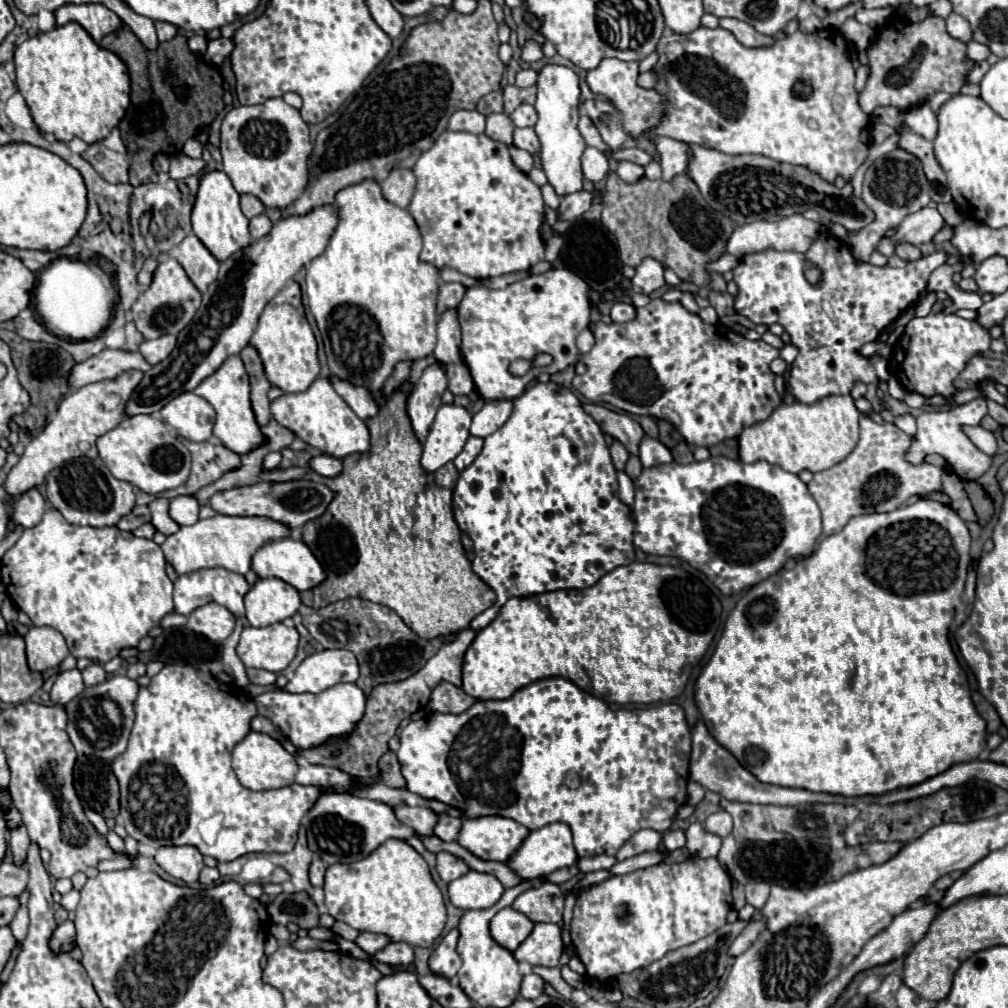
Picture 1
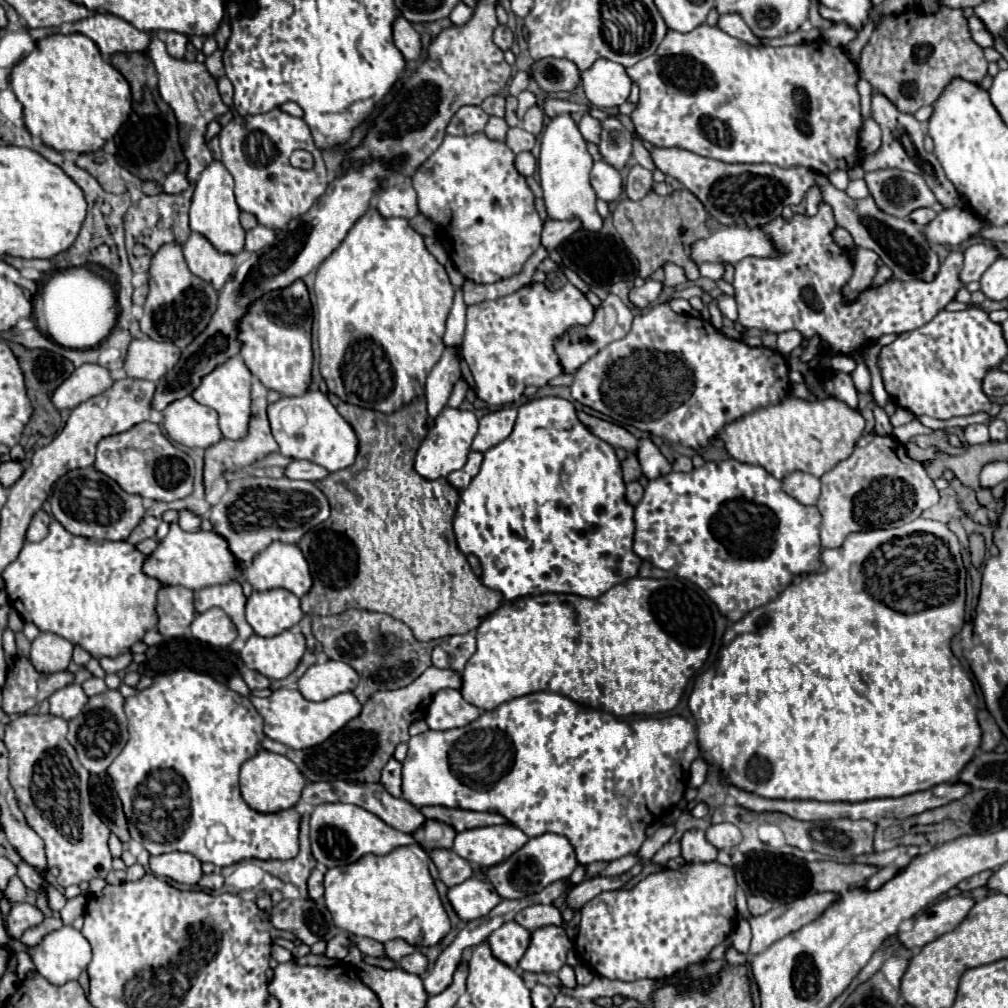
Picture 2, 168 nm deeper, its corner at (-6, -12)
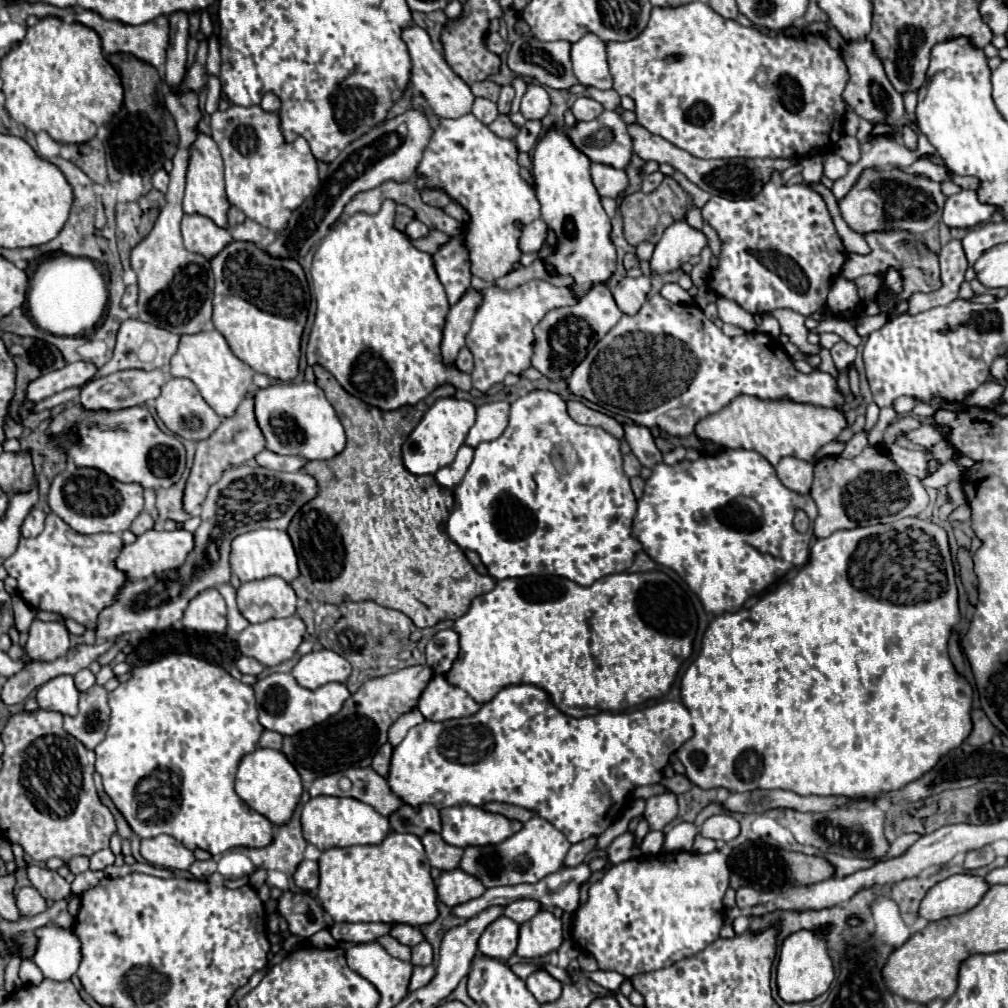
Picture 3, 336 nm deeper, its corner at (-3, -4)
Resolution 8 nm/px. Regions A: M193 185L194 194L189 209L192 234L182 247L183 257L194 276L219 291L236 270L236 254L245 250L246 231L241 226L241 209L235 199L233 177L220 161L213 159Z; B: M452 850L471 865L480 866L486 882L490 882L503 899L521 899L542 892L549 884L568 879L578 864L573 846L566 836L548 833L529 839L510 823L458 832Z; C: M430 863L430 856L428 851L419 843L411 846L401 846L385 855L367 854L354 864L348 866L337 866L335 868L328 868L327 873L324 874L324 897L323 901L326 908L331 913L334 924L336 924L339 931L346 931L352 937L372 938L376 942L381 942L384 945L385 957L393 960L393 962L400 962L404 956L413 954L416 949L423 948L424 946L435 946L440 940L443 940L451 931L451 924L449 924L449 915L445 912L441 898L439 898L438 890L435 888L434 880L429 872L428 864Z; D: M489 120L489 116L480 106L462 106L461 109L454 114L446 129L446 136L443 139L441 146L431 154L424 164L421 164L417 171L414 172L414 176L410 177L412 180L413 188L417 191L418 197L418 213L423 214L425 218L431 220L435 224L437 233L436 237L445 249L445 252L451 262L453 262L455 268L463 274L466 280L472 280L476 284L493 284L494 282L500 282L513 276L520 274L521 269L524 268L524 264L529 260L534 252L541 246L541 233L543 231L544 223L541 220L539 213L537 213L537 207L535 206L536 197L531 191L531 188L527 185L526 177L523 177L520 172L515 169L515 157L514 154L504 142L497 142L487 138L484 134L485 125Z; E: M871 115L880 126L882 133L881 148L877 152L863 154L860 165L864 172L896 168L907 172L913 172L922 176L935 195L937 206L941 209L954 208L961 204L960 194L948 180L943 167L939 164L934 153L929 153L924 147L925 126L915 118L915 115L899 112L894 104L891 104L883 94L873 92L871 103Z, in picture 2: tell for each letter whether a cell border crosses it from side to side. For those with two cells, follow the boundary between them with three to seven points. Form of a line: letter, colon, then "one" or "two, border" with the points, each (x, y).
A: two, border (192, 232), (197, 231), (200, 233), (218, 251), (231, 253), (234, 256)
B: two, border (530, 839), (503, 861), (482, 869)
C: two, border (383, 944), (390, 939), (399, 938), (404, 939), (415, 949)
D: two, border (483, 133), (464, 135), (446, 135)
E: one

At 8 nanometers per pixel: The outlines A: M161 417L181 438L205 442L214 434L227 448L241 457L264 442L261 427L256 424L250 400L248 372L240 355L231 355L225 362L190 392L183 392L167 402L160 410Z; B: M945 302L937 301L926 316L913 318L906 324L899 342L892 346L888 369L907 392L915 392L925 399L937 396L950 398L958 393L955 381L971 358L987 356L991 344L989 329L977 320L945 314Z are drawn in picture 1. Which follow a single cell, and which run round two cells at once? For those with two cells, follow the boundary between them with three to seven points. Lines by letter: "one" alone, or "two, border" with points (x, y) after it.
A: two, border (191, 391), (200, 395), (213, 408), (215, 413), (212, 425), (213, 433)
B: one

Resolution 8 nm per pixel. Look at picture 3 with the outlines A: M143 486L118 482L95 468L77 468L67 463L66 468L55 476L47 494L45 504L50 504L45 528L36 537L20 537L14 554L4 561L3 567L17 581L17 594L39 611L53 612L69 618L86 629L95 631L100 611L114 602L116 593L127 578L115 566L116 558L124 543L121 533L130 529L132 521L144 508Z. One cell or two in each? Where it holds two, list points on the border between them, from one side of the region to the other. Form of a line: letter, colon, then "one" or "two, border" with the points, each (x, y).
A: two, border (49, 511), (56, 514), (80, 534), (113, 532), (120, 535)

